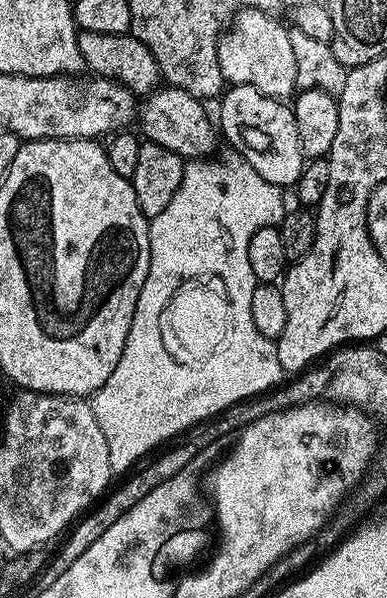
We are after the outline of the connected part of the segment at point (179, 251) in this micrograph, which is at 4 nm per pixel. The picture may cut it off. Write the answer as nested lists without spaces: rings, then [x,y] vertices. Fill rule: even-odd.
[[[230,155],[220,160],[195,158],[184,163],[181,186],[177,186],[173,202],[169,202],[161,214],[150,217],[149,274],[145,278],[145,286],[141,286],[141,298],[137,298],[129,338],[113,374],[109,374],[109,382],[93,393],[95,417],[109,446],[112,473],[126,473],[130,464],[138,465],[150,448],[160,447],[158,444],[162,440],[178,432],[186,433],[218,417],[219,400],[227,405],[227,396],[211,396],[211,392],[199,392],[199,388],[191,392],[191,404],[187,404],[187,384],[179,384],[179,368],[175,368],[175,376],[161,374],[171,372],[171,368],[161,368],[159,372],[153,372],[153,368],[139,368],[133,348],[135,331],[132,328],[158,330],[161,327],[158,324],[159,308],[163,308],[163,300],[171,296],[171,288],[175,288],[189,270],[220,272],[227,279],[225,290],[231,288],[227,290],[227,296],[232,309],[243,312],[243,340],[247,340],[247,344],[243,344],[243,360],[235,356],[235,384],[231,384],[231,396],[240,396],[246,402],[274,389],[284,379],[285,373],[277,358],[276,341],[265,338],[252,320],[250,303],[259,281],[253,273],[253,266],[249,266],[249,238],[253,238],[257,230],[278,226],[283,221],[285,207],[283,196],[279,193],[282,191],[280,185],[265,182],[265,178],[261,178],[261,174],[257,174],[257,170],[253,170],[242,156]],[[171,396],[175,396],[175,404],[179,404],[183,412],[179,412],[179,408],[171,408]]]

